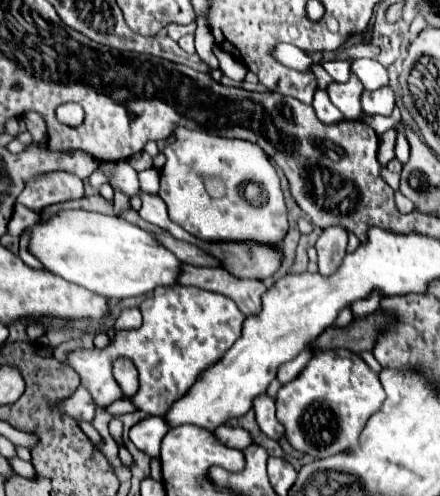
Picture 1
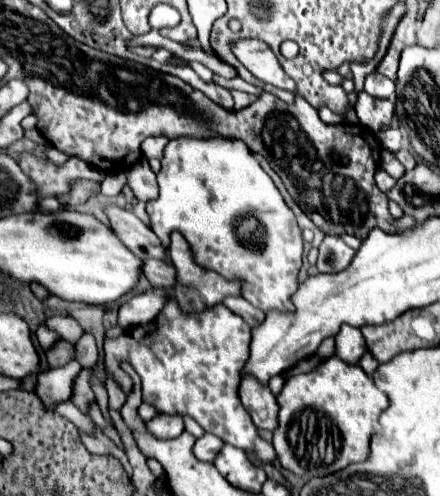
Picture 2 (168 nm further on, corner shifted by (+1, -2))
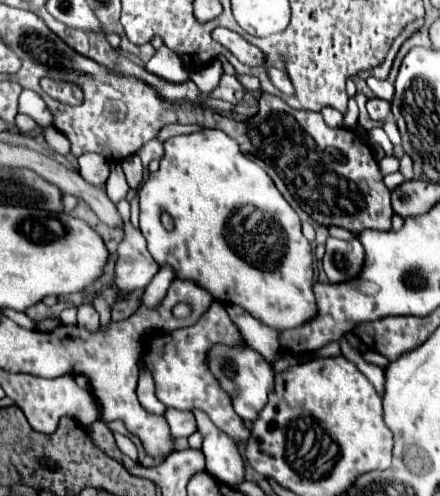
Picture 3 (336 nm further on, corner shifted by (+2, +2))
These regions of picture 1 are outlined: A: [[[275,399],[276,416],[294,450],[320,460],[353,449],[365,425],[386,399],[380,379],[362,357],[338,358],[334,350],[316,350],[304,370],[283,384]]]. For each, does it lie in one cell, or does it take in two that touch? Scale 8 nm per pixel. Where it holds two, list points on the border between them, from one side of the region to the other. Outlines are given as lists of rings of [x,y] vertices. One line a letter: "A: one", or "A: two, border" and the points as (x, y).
A: one

